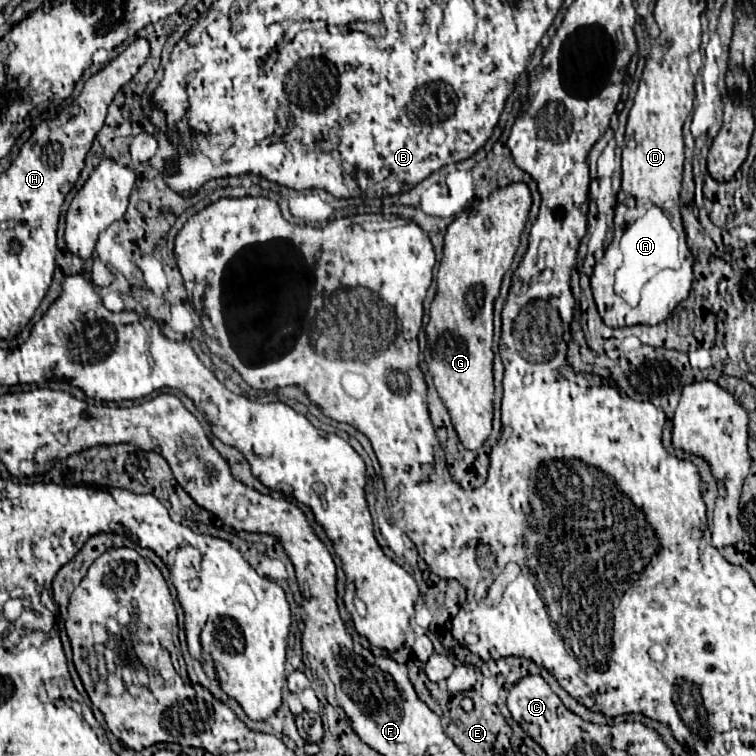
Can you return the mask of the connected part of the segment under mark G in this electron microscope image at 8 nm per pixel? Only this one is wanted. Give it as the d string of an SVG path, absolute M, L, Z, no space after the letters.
M523 182L509 184L495 190L489 198L477 202L463 210L445 232L443 258L437 272L437 294L429 308L427 334L427 366L433 376L439 398L451 414L453 428L461 444L469 450L477 450L491 434L493 420L493 300L499 294L503 274L509 270L515 250L519 246L519 236L527 224L531 208L531 192Z

